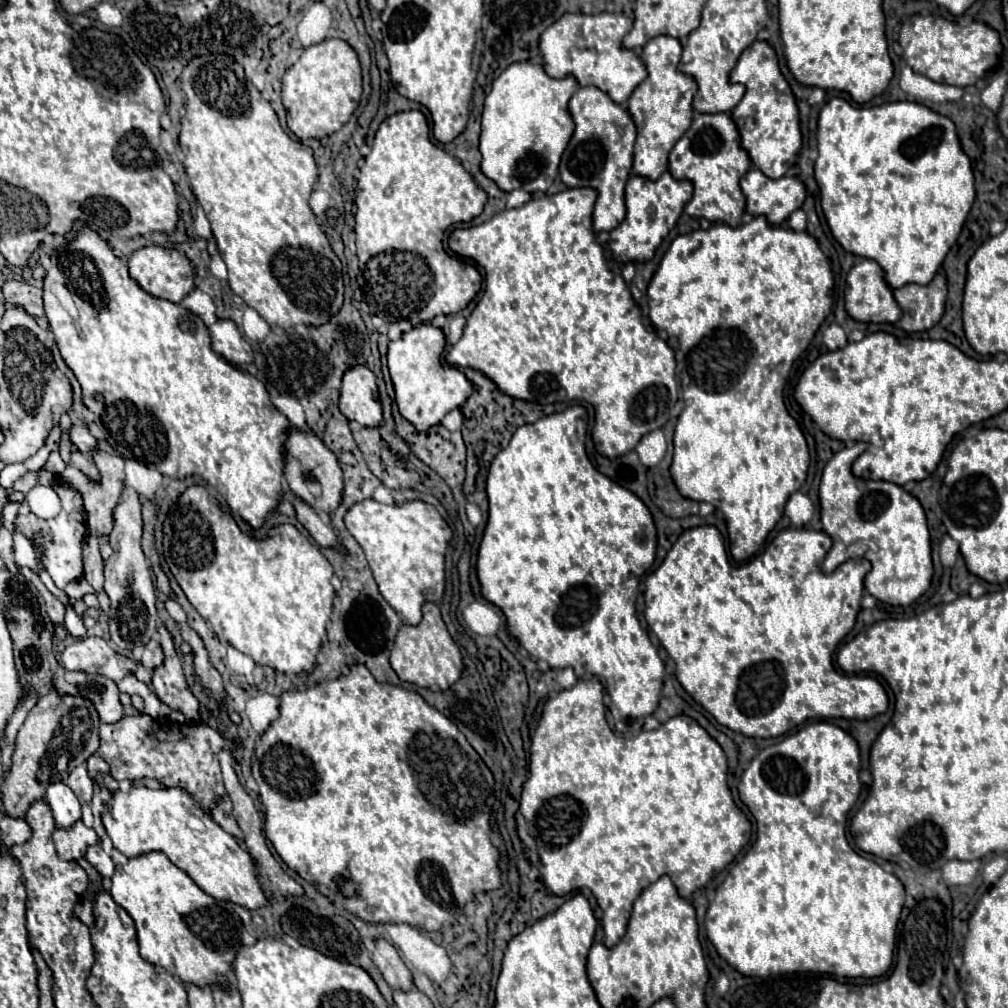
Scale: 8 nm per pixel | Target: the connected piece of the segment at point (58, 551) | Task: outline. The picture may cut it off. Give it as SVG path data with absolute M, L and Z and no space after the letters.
M60 482L60 484L54 484L52 488L62 500L62 512L56 518L42 520L34 514L18 514L14 524L16 524L16 530L22 532L30 540L30 544L40 550L40 558L38 558L40 564L50 574L54 584L60 590L64 590L68 582L82 576L82 542L86 538L86 510L84 510L82 496L70 484Z

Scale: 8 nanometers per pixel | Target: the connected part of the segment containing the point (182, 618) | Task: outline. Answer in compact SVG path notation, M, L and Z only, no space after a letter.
M166 598L164 606L166 606L168 614L170 614L178 624L184 624L184 622L186 622L186 614L184 614L184 610L182 610L182 608L172 600L172 598Z

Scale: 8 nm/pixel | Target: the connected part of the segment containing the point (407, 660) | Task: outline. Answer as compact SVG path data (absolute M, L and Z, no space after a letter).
M424 602L422 614L424 616L420 624L416 626L402 624L402 628L398 630L398 636L394 640L394 648L390 654L390 664L392 664L392 670L398 674L398 678L402 678L404 682L432 688L432 690L446 690L458 680L462 672L462 654L456 642L448 634L440 618L438 606L434 602Z

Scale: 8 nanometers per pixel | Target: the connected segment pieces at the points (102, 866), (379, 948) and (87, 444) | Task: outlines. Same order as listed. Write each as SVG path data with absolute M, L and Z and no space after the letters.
M96 844L96 846L88 846L88 850L86 850L86 860L102 874L102 876L112 876L114 874L114 862L112 862L112 858L102 850L102 846L100 844Z
M376 938L374 944L374 952L372 952L372 962L376 964L376 968L382 972L384 980L392 986L392 988L402 988L402 990L410 990L412 984L412 974L406 968L406 964L402 962L398 950L388 944L384 938Z
M72 424L70 430L68 430L68 434L70 434L72 444L74 444L80 452L90 452L90 450L96 448L96 438L88 432L88 428L86 428L84 424Z

